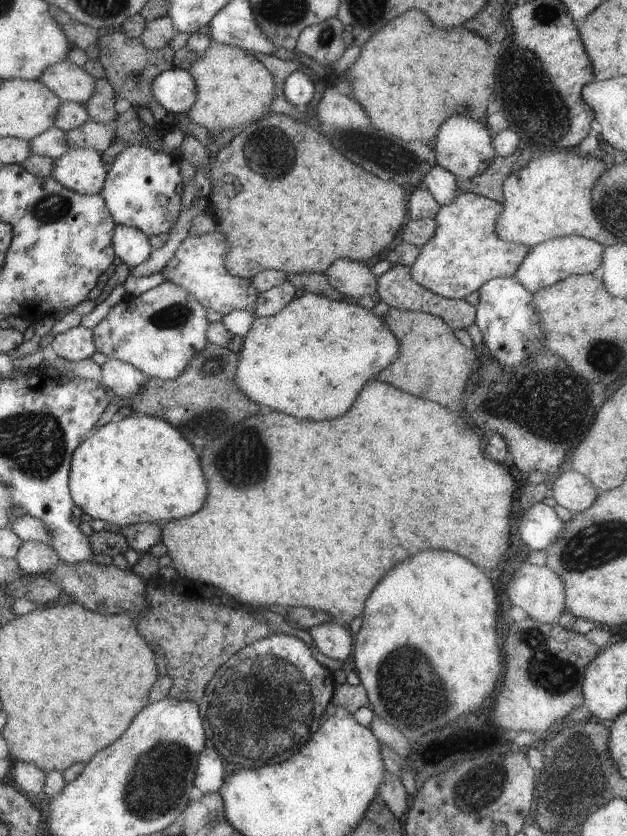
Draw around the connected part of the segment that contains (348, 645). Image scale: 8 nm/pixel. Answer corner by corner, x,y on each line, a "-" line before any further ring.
324,622
308,631
316,648
326,657
344,662
352,654
352,636
343,623

